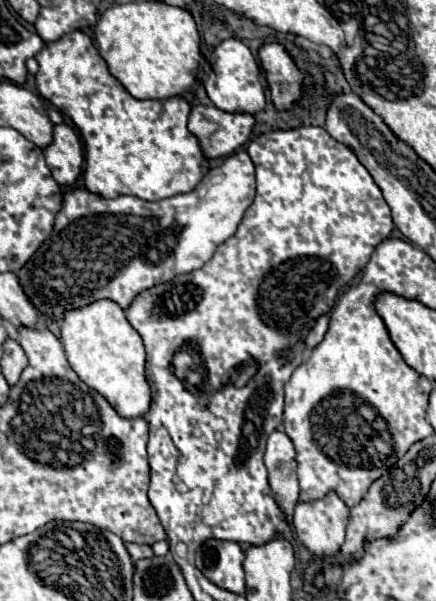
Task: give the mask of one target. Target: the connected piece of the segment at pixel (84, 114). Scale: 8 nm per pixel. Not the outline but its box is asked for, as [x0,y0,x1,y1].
[35,31,209,201]

